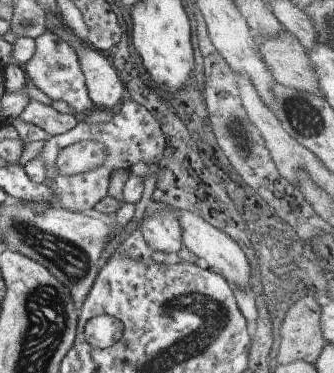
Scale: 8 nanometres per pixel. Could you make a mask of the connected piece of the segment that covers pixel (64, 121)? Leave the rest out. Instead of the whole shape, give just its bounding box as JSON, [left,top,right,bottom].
[20,99,77,137]

